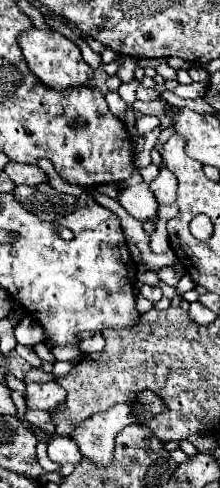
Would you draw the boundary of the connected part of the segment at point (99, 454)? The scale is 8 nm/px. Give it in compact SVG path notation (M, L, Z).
M116 404L106 412L98 412L86 422L78 424L74 430L74 440L80 446L80 452L98 468L110 466L114 460L114 438L120 430L132 424L132 412L126 404Z

